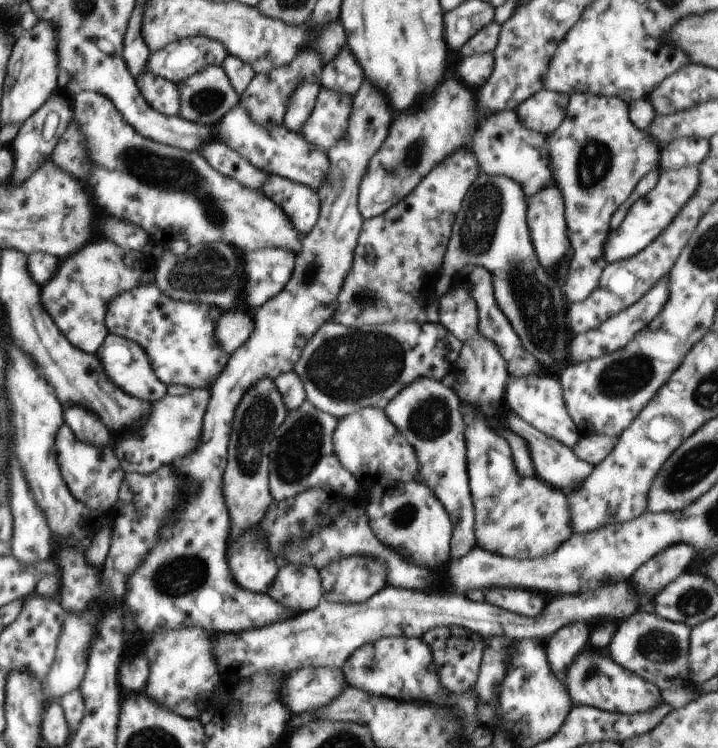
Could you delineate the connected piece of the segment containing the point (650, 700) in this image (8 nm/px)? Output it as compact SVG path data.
M589 646L568 666L565 682L574 704L592 706L608 712L630 716L644 714L648 710L654 710L663 701L658 686L614 662L608 651L598 652Z

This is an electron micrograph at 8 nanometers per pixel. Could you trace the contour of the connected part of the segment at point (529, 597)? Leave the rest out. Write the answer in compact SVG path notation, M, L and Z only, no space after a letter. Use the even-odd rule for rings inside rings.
M486 588L484 596L486 596L488 604L494 602L496 606L500 606L504 610L510 608L510 612L516 612L522 616L538 616L546 606L546 600L540 594L534 594L524 588L512 590L512 594L502 594L500 588L496 588L494 592L490 588Z

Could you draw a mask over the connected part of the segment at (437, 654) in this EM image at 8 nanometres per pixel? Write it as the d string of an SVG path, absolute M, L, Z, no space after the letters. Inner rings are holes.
M456 626L438 627L426 632L421 639L430 647L434 655L434 664L438 670L436 674L440 678L444 692L462 694L474 686L482 664L482 652L484 652L484 643L479 634Z

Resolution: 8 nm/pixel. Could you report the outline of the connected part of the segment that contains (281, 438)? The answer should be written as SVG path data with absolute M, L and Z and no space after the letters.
M310 400L286 414L271 440L269 460L269 490L275 500L286 500L308 488L336 490L337 494L352 497L357 494L360 484L346 470L334 454L334 431L338 418L318 410Z

